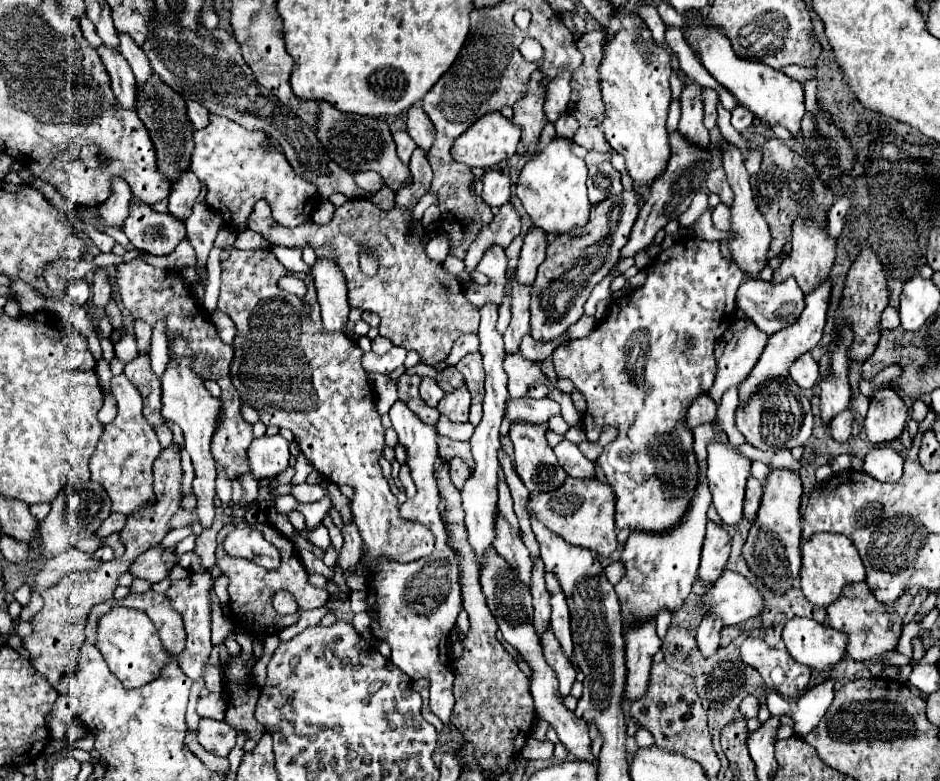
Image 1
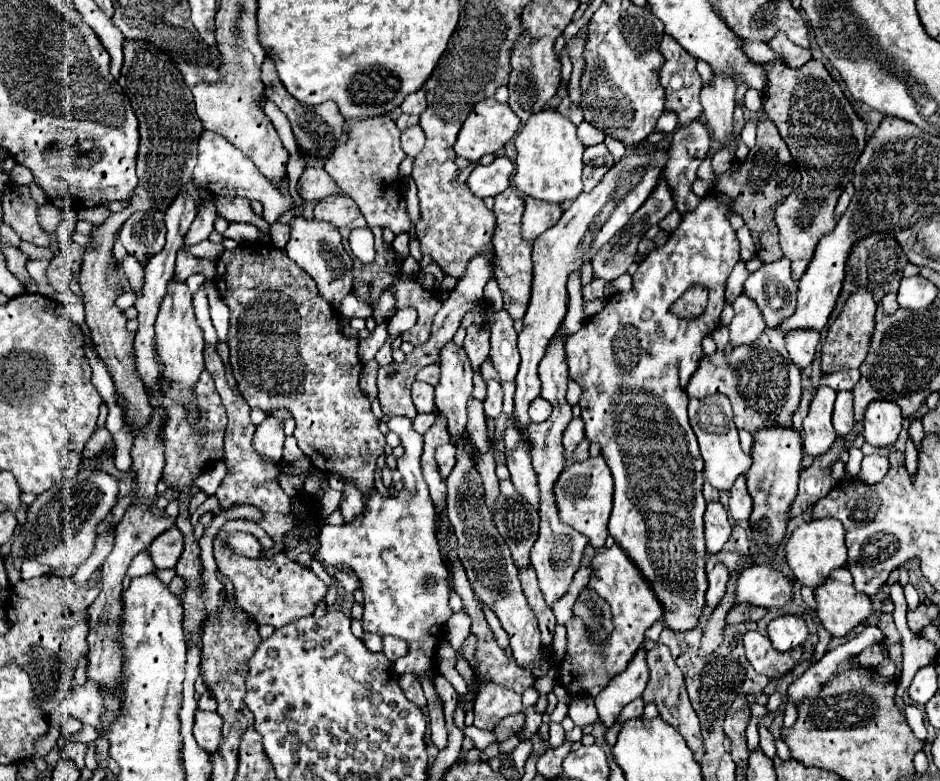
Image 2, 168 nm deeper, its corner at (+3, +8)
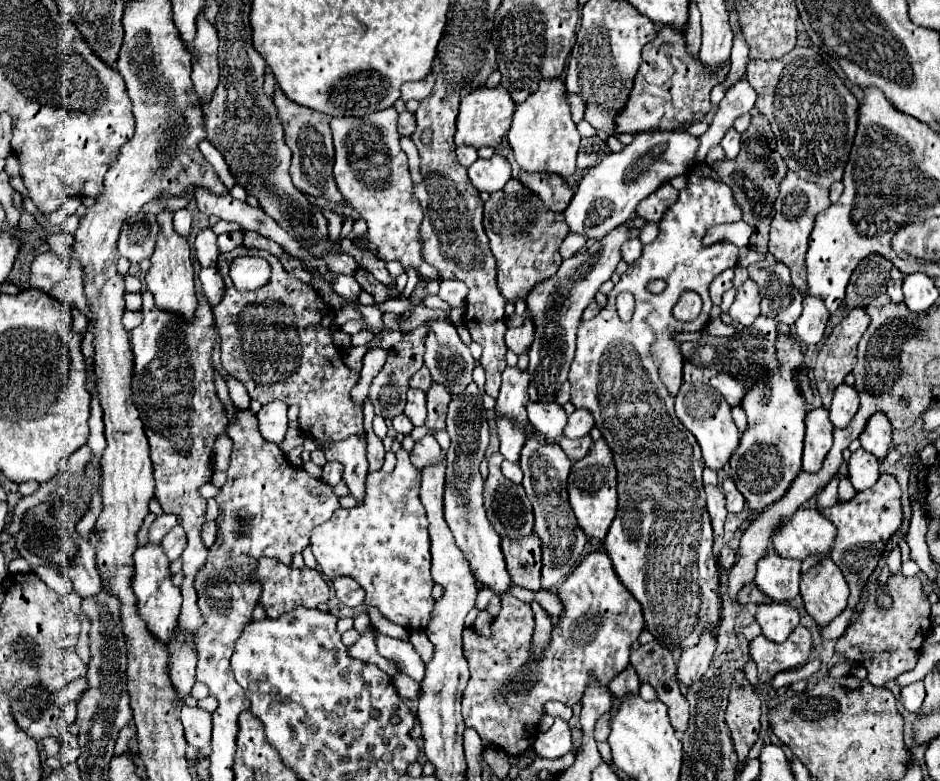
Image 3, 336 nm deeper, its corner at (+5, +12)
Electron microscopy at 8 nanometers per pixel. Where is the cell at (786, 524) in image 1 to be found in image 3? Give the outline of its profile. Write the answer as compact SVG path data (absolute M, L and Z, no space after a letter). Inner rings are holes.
M778 333L776 359L780 365L778 371L770 371L770 375L766 375L766 379L762 379L758 387L752 387L750 393L746 393L746 399L742 399L742 409L748 415L748 429L742 433L740 445L734 449L728 463L730 477L744 495L748 507L754 511L762 511L770 503L778 501L802 471L804 417L808 405L796 383L796 375L804 369L804 355L792 333Z

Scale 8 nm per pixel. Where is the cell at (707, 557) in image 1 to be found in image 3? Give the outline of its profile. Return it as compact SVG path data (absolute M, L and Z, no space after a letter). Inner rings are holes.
M706 485L704 487L706 491L706 501L708 501L708 513L710 513L710 519L712 519L712 529L714 529L714 535L722 535L724 529L724 519L726 519L726 499L724 499L724 493L720 491L720 487L716 485Z

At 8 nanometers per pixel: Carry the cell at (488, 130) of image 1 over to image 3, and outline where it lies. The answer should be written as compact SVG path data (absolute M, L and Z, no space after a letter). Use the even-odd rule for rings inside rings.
M498 85L498 87L478 87L476 91L470 91L466 97L460 101L460 113L456 117L456 145L472 145L476 149L480 147L498 147L500 141L504 139L506 131L510 129L512 123L512 113L514 113L514 101L510 99L510 93Z

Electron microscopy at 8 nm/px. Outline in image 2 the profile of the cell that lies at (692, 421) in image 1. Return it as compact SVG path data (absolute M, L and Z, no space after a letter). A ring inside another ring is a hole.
M766 329L754 345L736 347L730 355L720 351L704 355L686 393L690 399L704 399L708 387L710 393L724 393L730 399L736 427L752 435L768 427L792 427L792 417L802 399L800 369L788 359L784 335L778 329Z

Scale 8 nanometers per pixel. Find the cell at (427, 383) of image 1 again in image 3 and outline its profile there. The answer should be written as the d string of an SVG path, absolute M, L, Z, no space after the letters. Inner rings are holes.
M408 389L408 403L404 415L412 419L414 425L424 425L426 421L426 393L420 389Z

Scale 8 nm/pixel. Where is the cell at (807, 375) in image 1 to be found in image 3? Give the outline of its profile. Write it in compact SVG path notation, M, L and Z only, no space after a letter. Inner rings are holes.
M804 295L802 305L804 305L802 315L796 321L796 337L804 345L816 345L824 335L824 327L828 323L830 313L826 311L826 305L822 303L822 299L814 295Z

